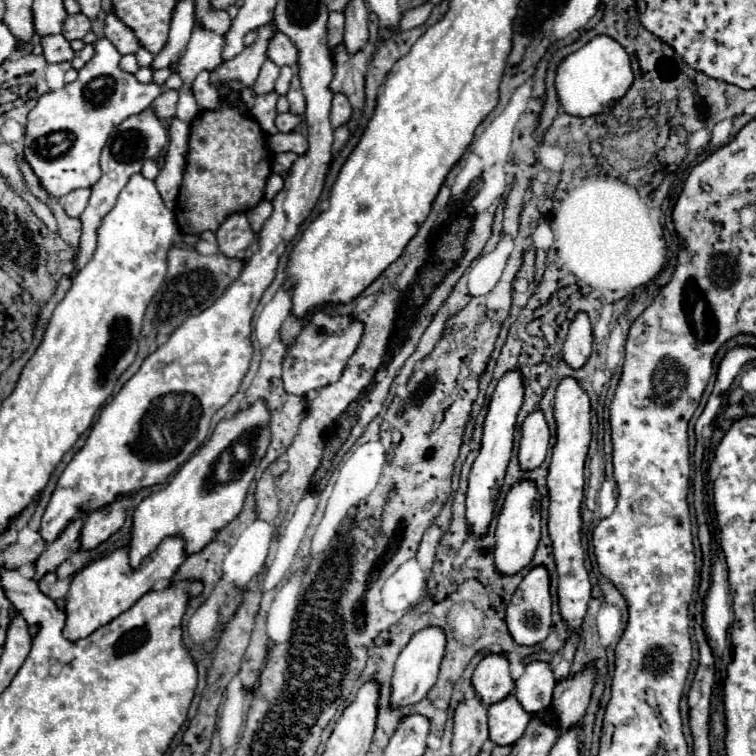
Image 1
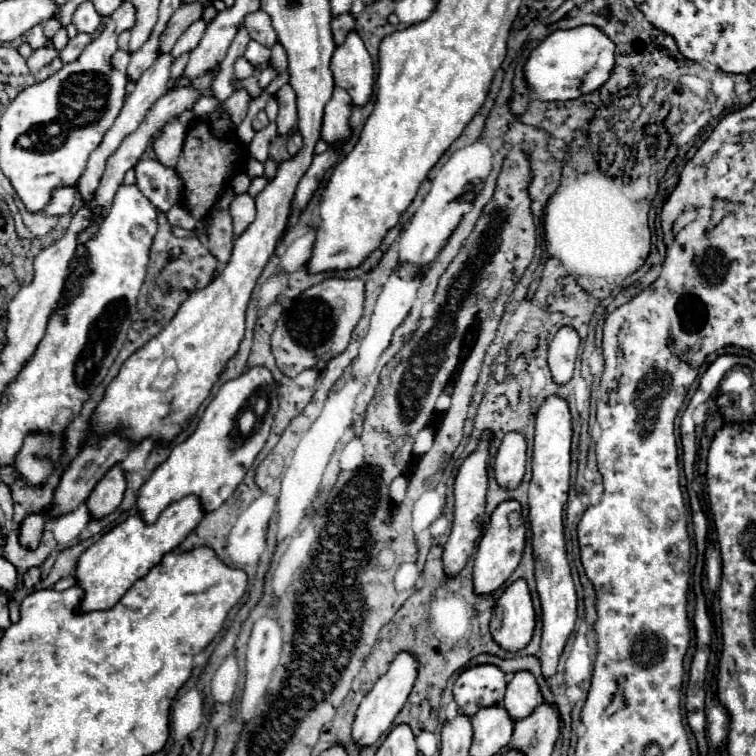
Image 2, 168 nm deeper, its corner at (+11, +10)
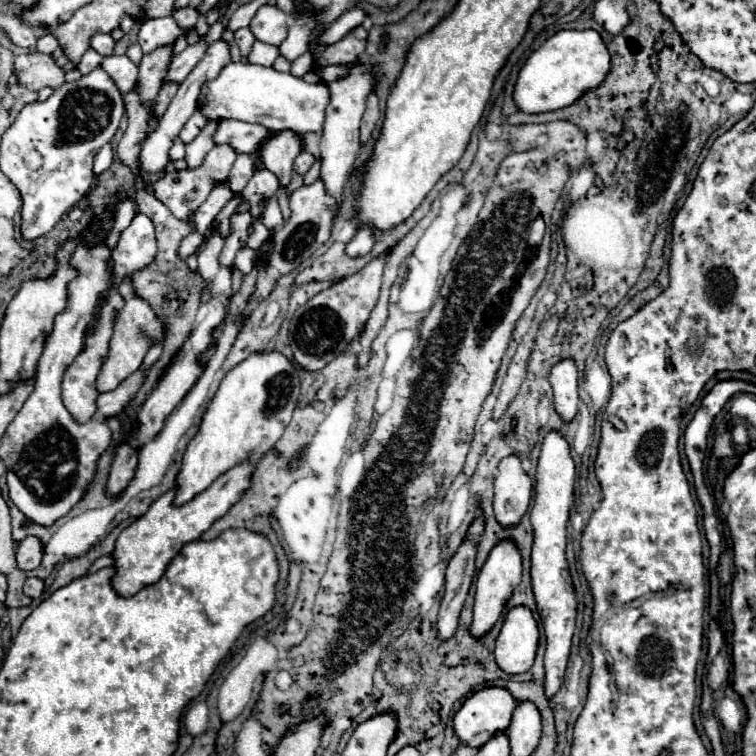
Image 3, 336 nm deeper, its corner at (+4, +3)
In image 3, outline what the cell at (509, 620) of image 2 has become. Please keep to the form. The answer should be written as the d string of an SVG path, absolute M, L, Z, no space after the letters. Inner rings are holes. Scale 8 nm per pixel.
M515 607L507 613L495 645L495 661L507 675L525 673L535 659L539 641L537 621L527 607Z

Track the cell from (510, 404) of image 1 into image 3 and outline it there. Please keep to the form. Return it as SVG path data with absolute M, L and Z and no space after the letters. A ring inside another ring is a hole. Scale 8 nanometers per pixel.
M481 513L469 527L469 535L459 547L459 551L451 557L447 565L447 575L445 575L445 595L441 599L441 609L439 609L439 619L437 619L437 639L447 641L455 635L457 623L459 623L459 613L463 609L463 603L467 599L471 579L475 573L475 549L483 533L483 517Z

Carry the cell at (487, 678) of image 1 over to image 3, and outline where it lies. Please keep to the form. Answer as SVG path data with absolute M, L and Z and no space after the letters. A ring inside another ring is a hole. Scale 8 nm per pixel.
M489 687L489 689L481 689L481 691L473 693L469 699L465 699L465 703L461 705L461 709L457 711L457 715L453 719L453 731L459 739L459 743L469 745L473 749L481 749L491 737L507 731L507 727L511 725L515 707L517 707L517 703L507 689Z

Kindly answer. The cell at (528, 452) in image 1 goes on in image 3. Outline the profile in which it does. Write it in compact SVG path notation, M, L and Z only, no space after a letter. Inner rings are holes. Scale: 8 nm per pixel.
M511 455L499 463L495 479L493 511L501 527L515 527L531 501L531 479L521 467L521 459Z

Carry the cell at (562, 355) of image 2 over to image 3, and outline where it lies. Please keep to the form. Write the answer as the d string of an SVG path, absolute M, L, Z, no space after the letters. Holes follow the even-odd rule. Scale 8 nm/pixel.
M563 359L559 361L553 371L551 371L551 387L553 387L553 403L555 411L559 417L569 423L577 415L577 405L579 405L579 375L573 359Z

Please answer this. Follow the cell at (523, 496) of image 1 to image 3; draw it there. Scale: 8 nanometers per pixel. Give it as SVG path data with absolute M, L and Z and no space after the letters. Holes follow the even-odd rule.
M505 539L505 541L499 541L493 551L489 553L483 569L479 571L477 575L477 581L475 581L475 605L473 605L473 623L469 627L469 633L471 637L475 639L481 639L485 637L493 625L499 621L513 589L519 585L521 581L521 555L519 555L519 549L517 545L511 541L511 539Z

